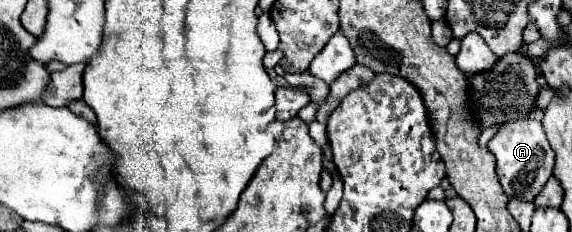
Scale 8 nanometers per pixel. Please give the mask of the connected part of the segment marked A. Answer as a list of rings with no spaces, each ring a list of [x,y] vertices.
[[[527,118],[527,120],[501,126],[497,134],[489,140],[487,148],[497,160],[497,176],[505,194],[509,198],[533,202],[535,196],[543,190],[545,182],[551,178],[553,166],[555,166],[555,152],[543,132],[541,122]]]

